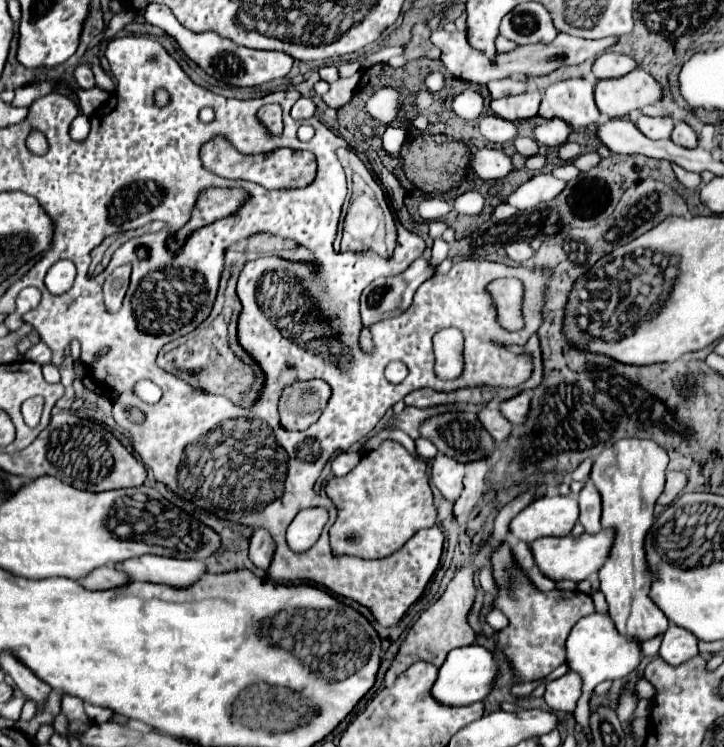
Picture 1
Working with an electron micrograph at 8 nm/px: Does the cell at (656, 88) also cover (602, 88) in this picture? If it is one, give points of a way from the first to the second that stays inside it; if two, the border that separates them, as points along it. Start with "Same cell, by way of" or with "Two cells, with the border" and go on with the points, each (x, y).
Same cell, by way of (642, 94)

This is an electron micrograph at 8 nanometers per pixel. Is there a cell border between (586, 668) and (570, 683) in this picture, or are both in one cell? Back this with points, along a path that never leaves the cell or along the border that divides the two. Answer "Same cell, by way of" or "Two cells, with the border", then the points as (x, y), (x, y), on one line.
Two cells, with the border (570, 670), (578, 673), (578, 675), (582, 678), (583, 681), (583, 693), (580, 697), (580, 700), (578, 701), (576, 710), (573, 714)

